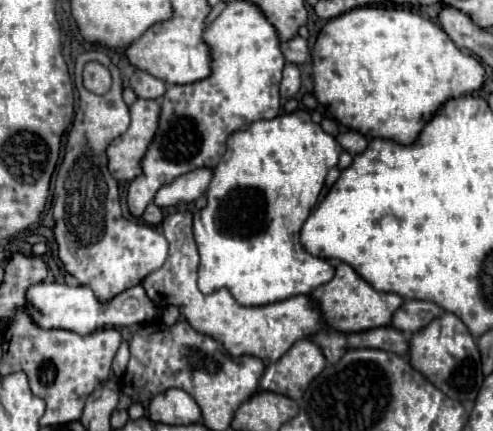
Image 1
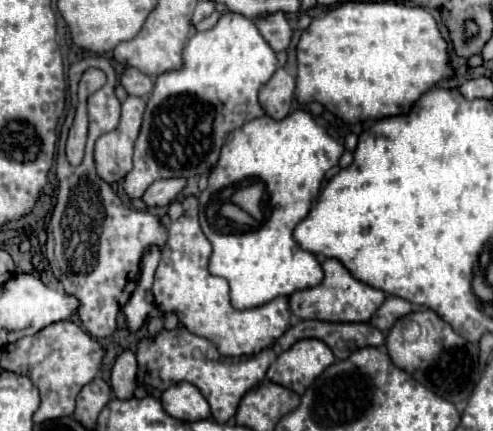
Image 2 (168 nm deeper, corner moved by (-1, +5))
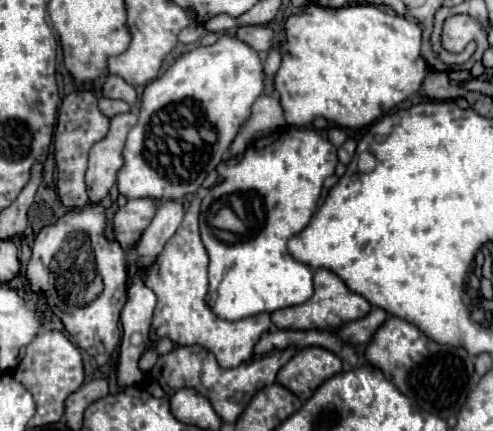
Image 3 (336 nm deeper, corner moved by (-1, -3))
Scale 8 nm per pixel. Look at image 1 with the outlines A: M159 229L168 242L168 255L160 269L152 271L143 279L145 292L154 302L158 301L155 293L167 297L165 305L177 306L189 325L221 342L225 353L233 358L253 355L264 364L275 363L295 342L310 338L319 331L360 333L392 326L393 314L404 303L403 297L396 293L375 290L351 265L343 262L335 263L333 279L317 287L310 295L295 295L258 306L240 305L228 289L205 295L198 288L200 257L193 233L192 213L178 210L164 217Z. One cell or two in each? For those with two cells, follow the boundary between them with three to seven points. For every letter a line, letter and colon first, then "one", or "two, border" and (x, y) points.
A: two, border (310, 295), (317, 303), (322, 319), (330, 329)

